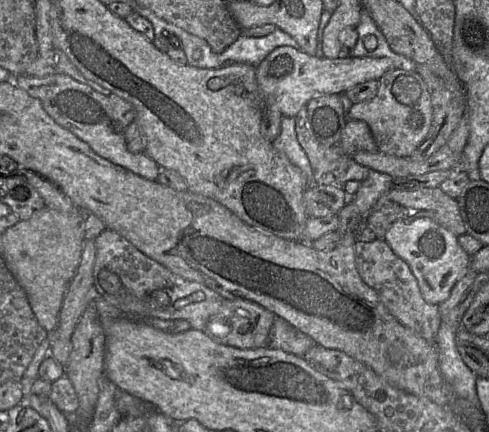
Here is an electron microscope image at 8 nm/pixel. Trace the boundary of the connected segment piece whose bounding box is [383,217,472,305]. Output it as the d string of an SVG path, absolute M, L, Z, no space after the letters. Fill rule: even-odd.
M427 217L393 223L383 240L388 243L398 257L409 265L413 275L417 279L424 300L429 304L440 305L447 300L452 288L471 264L472 256L468 255L459 245L458 237Z

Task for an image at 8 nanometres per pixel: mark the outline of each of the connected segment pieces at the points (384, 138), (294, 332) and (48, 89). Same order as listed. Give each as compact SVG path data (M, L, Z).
M394 69L379 80L374 98L353 103L348 111L348 120L366 122L376 141L378 151L398 157L409 157L423 142L433 120L430 93L423 78L412 70Z
M275 318L268 336L269 348L277 348L295 356L303 356L316 342L282 318Z
M66 74L45 77L16 75L12 76L12 81L32 97L39 99L56 123L86 142L96 154L143 178L157 180L161 167L145 152L133 153L127 149L125 129L115 119L107 96Z

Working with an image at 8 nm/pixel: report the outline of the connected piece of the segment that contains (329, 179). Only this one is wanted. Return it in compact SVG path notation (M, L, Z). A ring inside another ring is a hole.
M306 110L295 117L297 140L305 151L314 176L315 185L332 185L343 188L348 181L364 181L370 170L358 164L339 144L320 144L307 128Z

